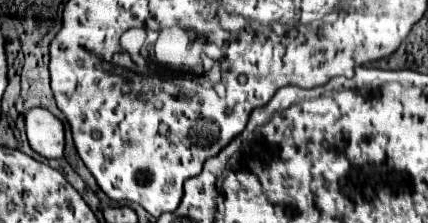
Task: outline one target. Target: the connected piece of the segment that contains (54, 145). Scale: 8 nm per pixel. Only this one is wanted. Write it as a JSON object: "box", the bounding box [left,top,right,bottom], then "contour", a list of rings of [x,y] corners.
{"box":[26,109,64,159],"contour":[[[30,109],[26,113],[26,135],[30,147],[44,159],[60,159],[64,155],[64,125],[46,109]]]}

